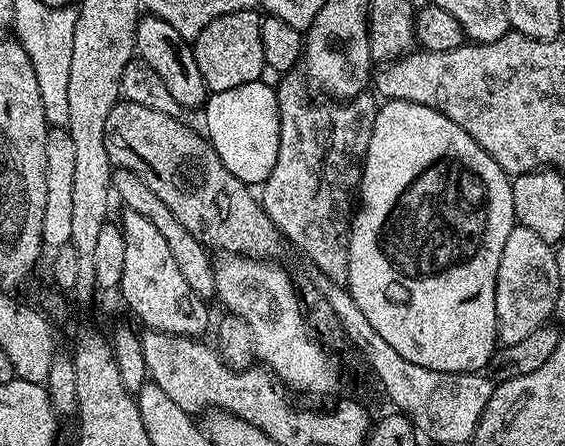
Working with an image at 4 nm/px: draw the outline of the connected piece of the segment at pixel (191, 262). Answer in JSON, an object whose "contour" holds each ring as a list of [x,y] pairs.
{"contour":[[[119,168],[113,169],[112,189],[115,197],[117,199],[120,197],[121,207],[124,210],[133,210],[138,212],[138,216],[146,216],[146,220],[150,220],[150,224],[154,224],[154,228],[158,228],[159,234],[166,239],[166,245],[169,246],[170,252],[174,255],[182,277],[185,278],[186,284],[190,284],[194,293],[205,300],[215,299],[216,285],[212,271],[214,258],[204,243],[186,228],[182,228],[182,224],[178,224],[178,216],[174,216],[174,212],[170,212],[170,208],[166,208],[166,204],[162,204],[162,200],[158,200],[158,196],[154,196],[154,192],[150,192],[150,188],[146,188],[144,181],[134,172]]]}

